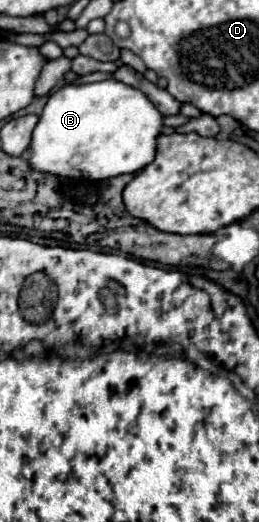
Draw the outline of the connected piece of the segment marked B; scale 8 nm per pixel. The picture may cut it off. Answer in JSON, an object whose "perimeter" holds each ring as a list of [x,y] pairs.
{"perimeter":[[[109,79],[87,85],[59,87],[43,107],[27,161],[33,171],[105,181],[123,173],[137,173],[155,159],[155,139],[163,127],[163,115],[137,89]]]}

